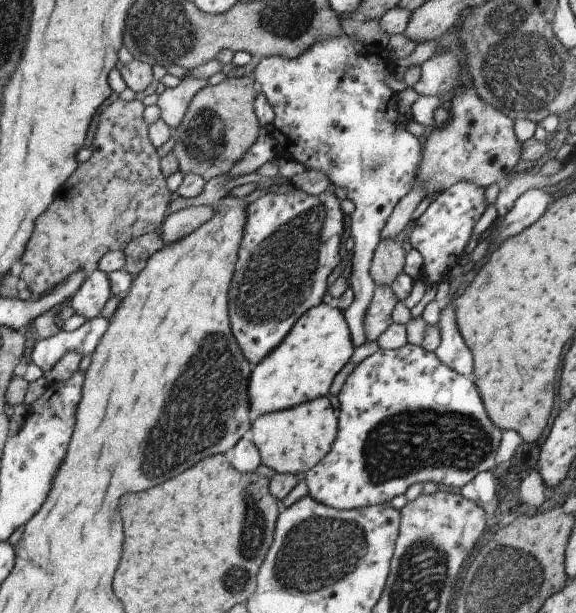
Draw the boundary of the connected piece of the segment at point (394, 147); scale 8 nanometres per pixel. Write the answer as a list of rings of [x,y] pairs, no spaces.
[[[345,33],[338,35],[338,37],[320,37],[318,43],[314,43],[310,49],[306,49],[304,53],[300,53],[296,58],[282,58],[281,56],[269,56],[264,57],[260,61],[256,62],[256,67],[252,73],[252,79],[257,88],[262,91],[262,95],[266,97],[266,101],[270,103],[274,113],[274,120],[266,128],[270,130],[268,133],[274,138],[278,147],[276,153],[279,154],[280,158],[291,159],[296,163],[300,163],[305,169],[318,170],[322,172],[328,179],[328,183],[333,184],[334,187],[343,188],[346,190],[346,197],[350,199],[354,205],[354,210],[350,215],[350,237],[354,245],[352,246],[352,258],[350,264],[350,282],[349,288],[354,293],[354,299],[352,303],[343,311],[343,317],[348,327],[350,341],[353,348],[359,347],[366,341],[366,335],[364,335],[364,313],[368,309],[373,292],[374,283],[369,275],[370,259],[372,259],[372,253],[374,253],[374,247],[379,243],[380,231],[384,227],[384,223],[388,221],[390,213],[394,210],[394,207],[399,203],[399,200],[410,191],[414,184],[414,173],[418,169],[418,163],[422,159],[422,141],[416,139],[414,135],[409,133],[402,125],[395,125],[394,122],[398,121],[398,110],[396,103],[396,92],[392,91],[384,84],[389,76],[394,73],[393,58],[390,59],[376,59],[373,58],[368,52],[368,45],[364,45],[361,41],[358,41],[354,36],[348,36]]]

